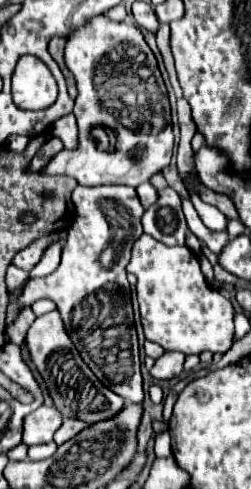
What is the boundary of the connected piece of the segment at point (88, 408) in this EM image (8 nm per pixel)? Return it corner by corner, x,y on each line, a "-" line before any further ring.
58,311
36,317
36,321
30,325
26,333
26,349
30,353
32,363
36,365
36,371
46,383
48,395
52,397
54,405
58,407
58,411
62,411
64,417
96,423
114,417
126,405
126,401
120,395
114,395
114,391
110,391
108,387
104,387
98,381
98,377
90,371
90,367
82,361
80,353
76,351
64,329

